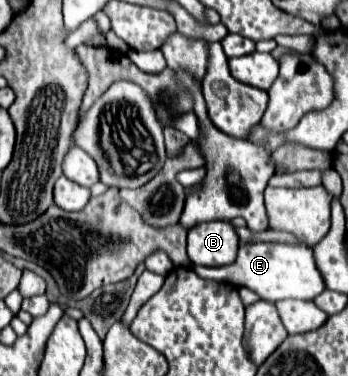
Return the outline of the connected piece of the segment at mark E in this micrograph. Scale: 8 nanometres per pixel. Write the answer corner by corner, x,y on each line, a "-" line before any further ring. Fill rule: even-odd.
249,242
239,246
237,260
229,266
207,268
207,266
193,266
193,270
205,280
227,282
233,286
245,286
253,290
261,300
277,302
285,298
297,300
313,300
325,290
325,282
315,266
313,250
309,246
295,246
295,244
267,244
267,242

